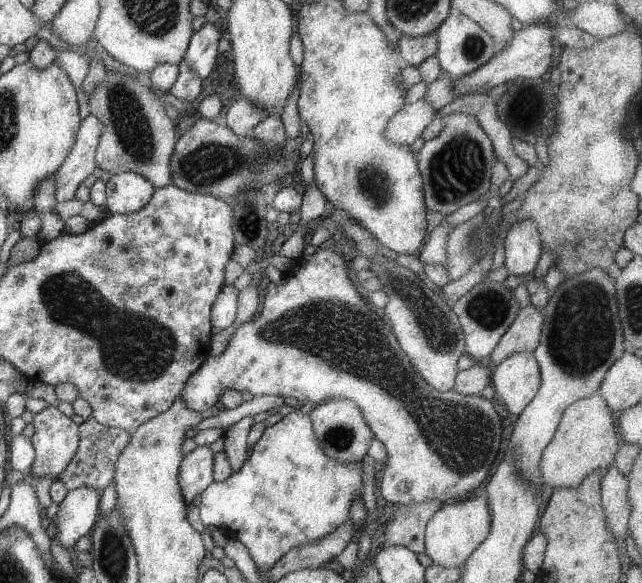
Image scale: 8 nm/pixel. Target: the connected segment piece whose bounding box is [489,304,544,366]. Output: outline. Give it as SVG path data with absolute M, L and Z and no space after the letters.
M533 305L520 308L509 328L490 352L490 361L497 366L510 354L532 351L538 344L543 320L541 310Z

